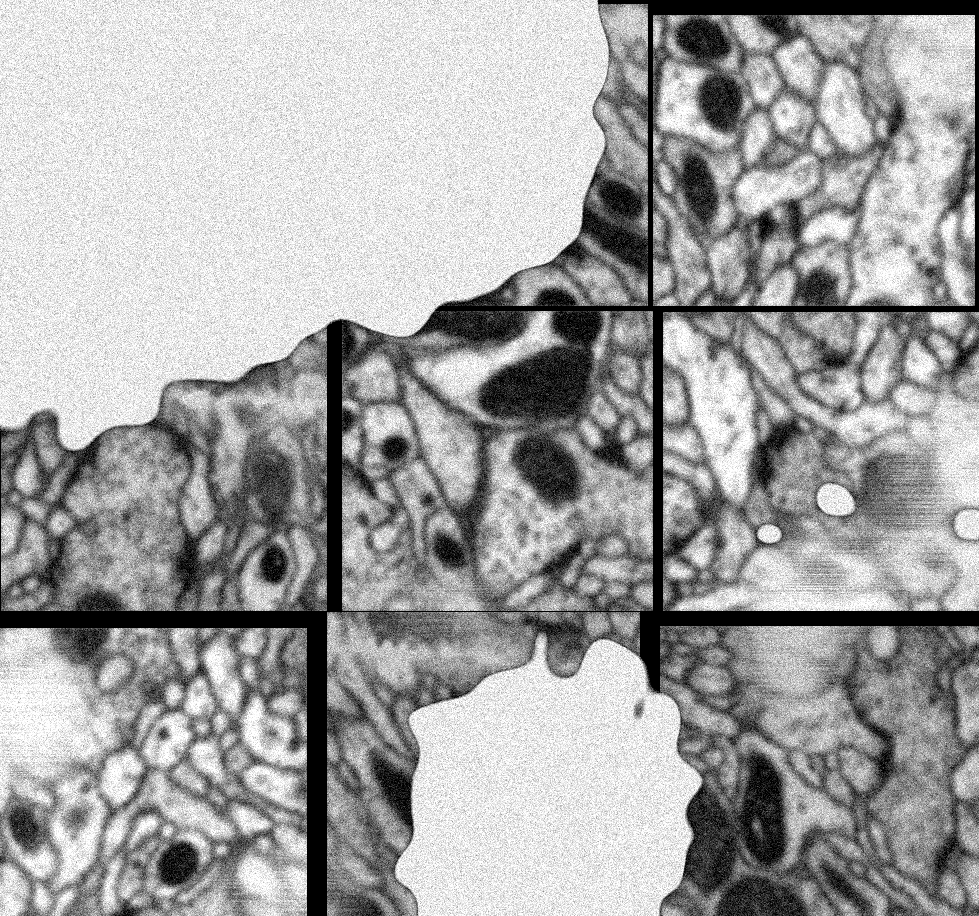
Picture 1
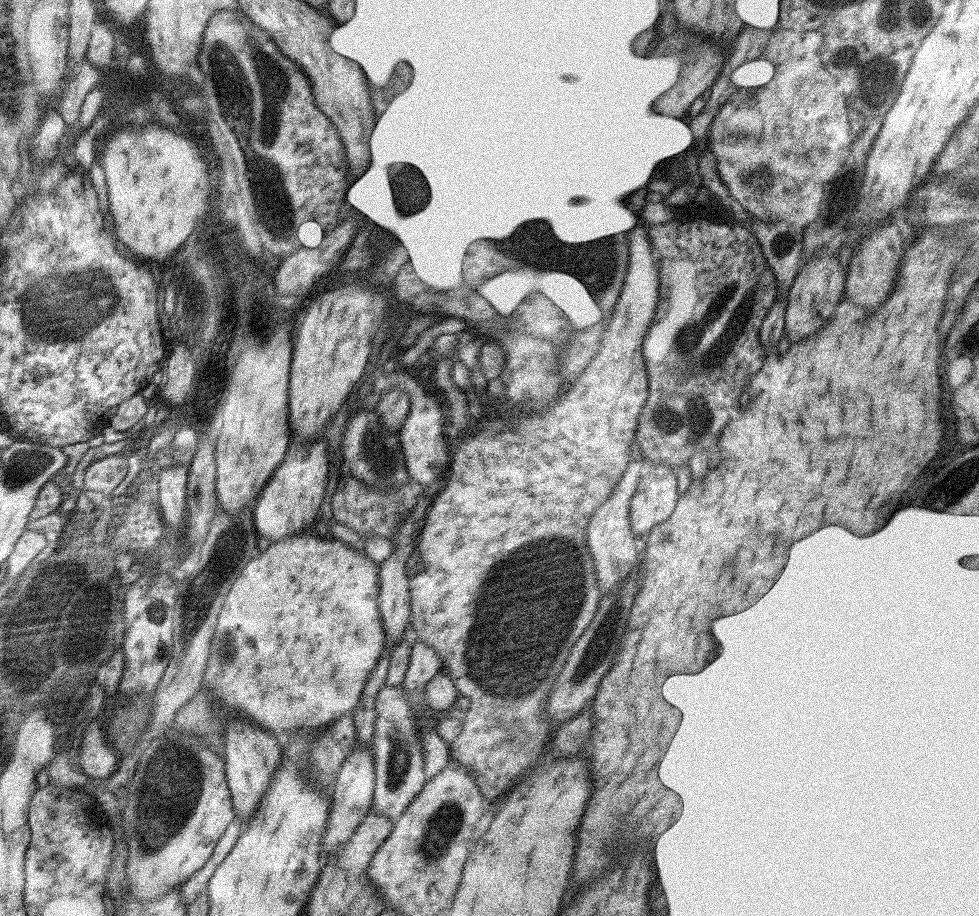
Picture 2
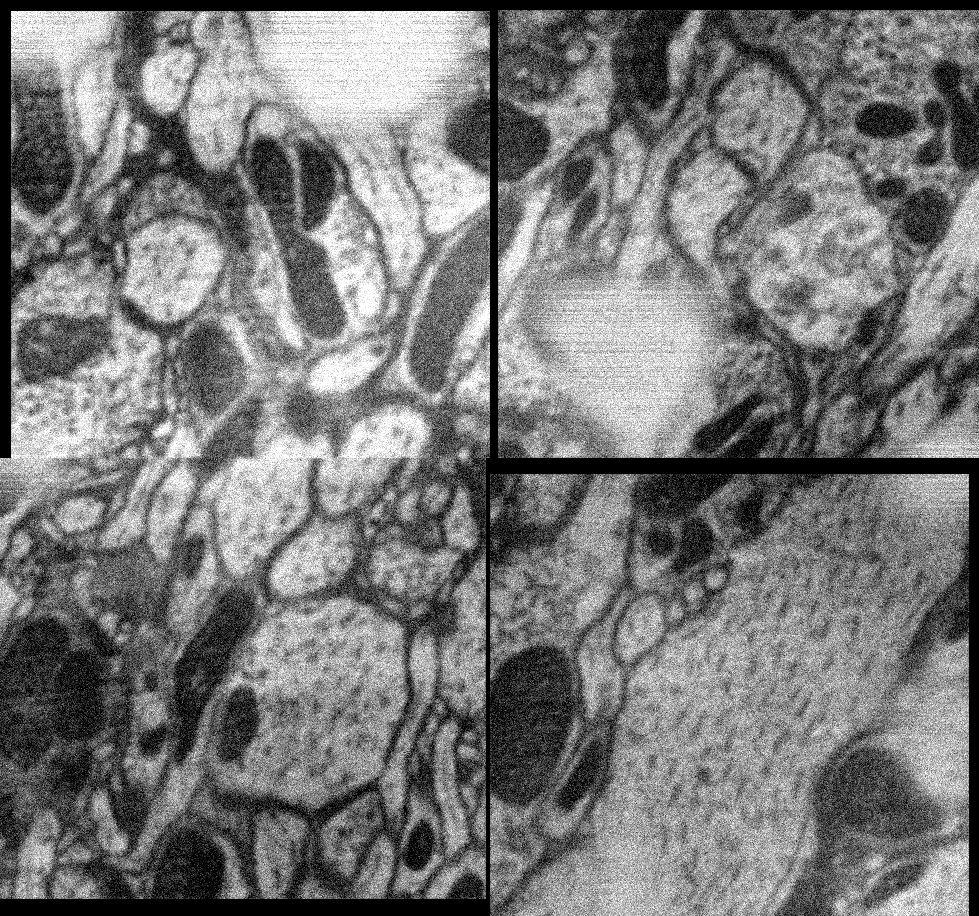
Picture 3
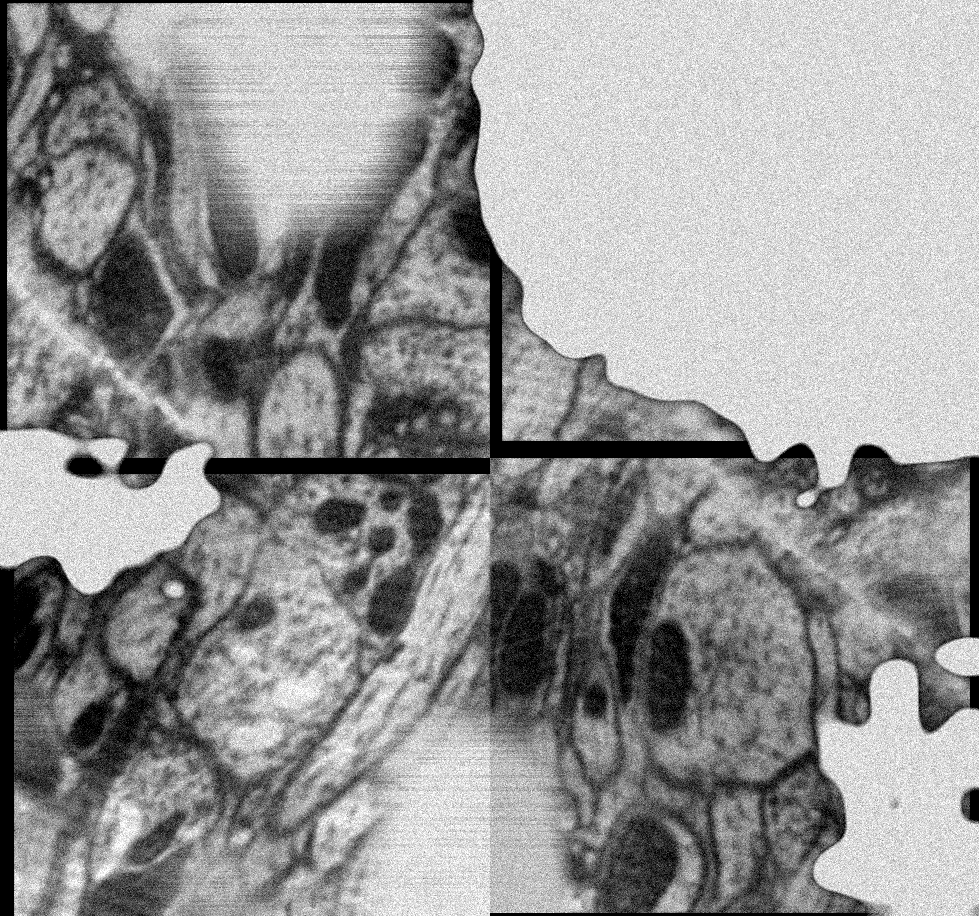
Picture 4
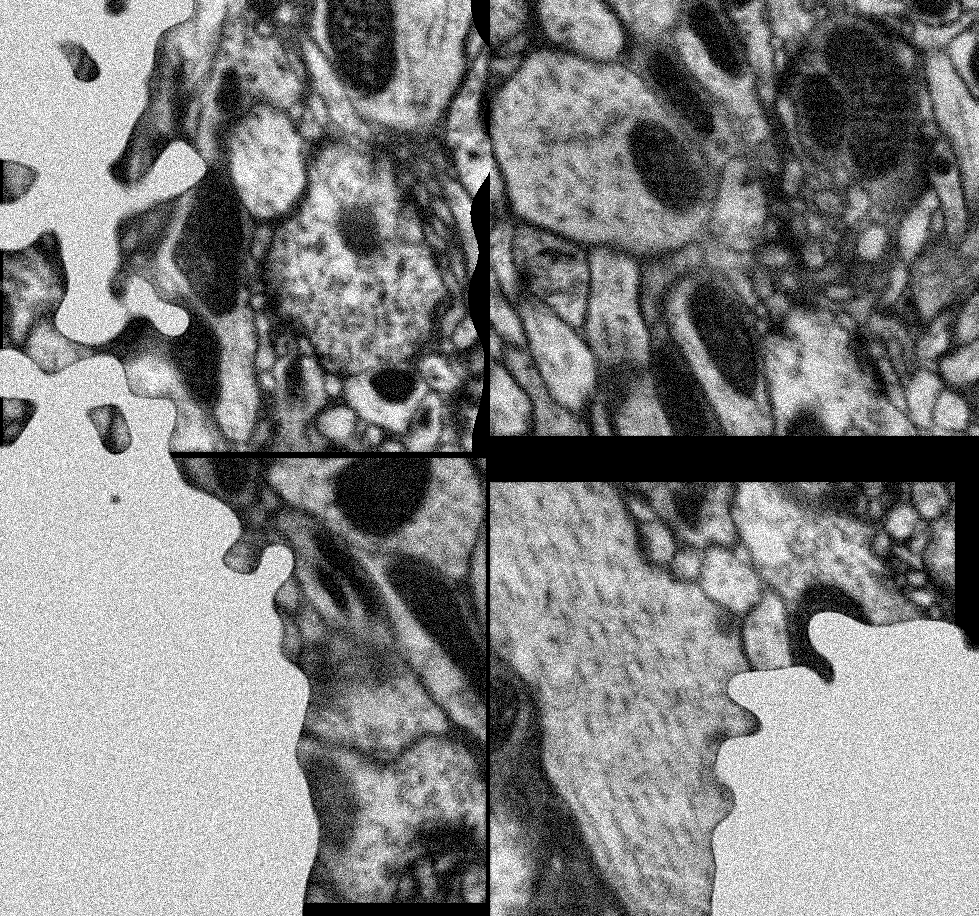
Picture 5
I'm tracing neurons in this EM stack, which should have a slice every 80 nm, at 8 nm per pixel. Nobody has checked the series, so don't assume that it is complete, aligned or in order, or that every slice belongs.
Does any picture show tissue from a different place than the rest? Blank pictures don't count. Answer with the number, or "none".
1

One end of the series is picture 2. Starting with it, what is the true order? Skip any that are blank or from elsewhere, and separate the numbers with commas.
2, 3, 4, 5

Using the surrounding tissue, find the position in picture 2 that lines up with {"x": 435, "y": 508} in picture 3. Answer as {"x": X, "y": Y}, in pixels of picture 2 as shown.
{"x": 392, "y": 435}

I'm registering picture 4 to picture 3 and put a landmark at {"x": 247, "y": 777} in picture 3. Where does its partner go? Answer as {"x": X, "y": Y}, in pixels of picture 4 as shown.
{"x": 688, "y": 734}

